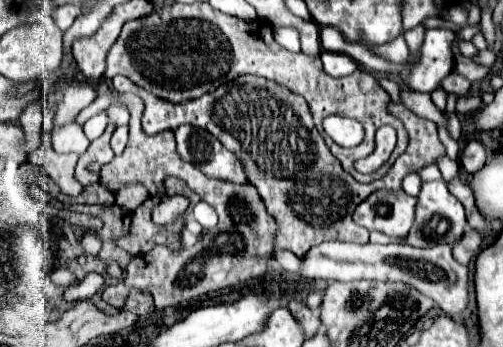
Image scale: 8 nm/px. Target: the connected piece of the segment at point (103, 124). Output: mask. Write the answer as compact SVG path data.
M101 112L101 114L97 114L97 116L93 116L91 120L85 122L85 136L89 140L95 140L103 134L105 128L107 128L107 116L105 116L105 112Z

